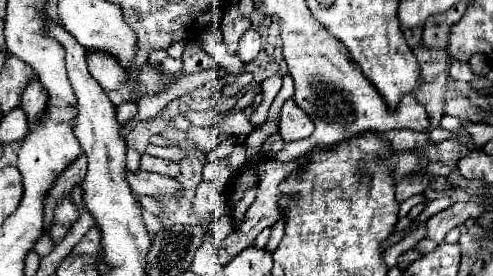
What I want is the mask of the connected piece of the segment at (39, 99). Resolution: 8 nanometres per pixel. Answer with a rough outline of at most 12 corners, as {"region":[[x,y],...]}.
{"region":[[32,78],[22,94],[30,130],[46,110],[46,88]]}

